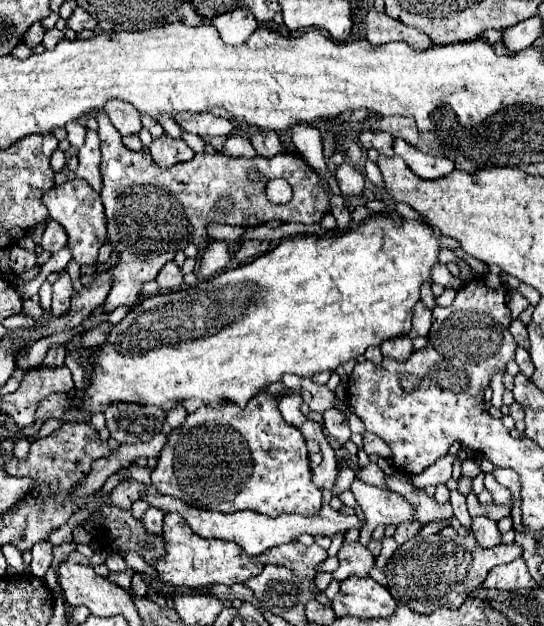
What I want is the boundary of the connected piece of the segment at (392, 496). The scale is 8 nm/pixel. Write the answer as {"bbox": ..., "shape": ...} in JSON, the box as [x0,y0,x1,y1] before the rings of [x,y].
{"bbox":[350,478,414,544],"shape":[[[354,478],[350,486],[358,506],[366,516],[366,526],[360,532],[360,544],[370,542],[370,534],[380,524],[400,524],[414,520],[414,508],[396,492],[382,490],[370,484],[364,484],[360,478]]]}

